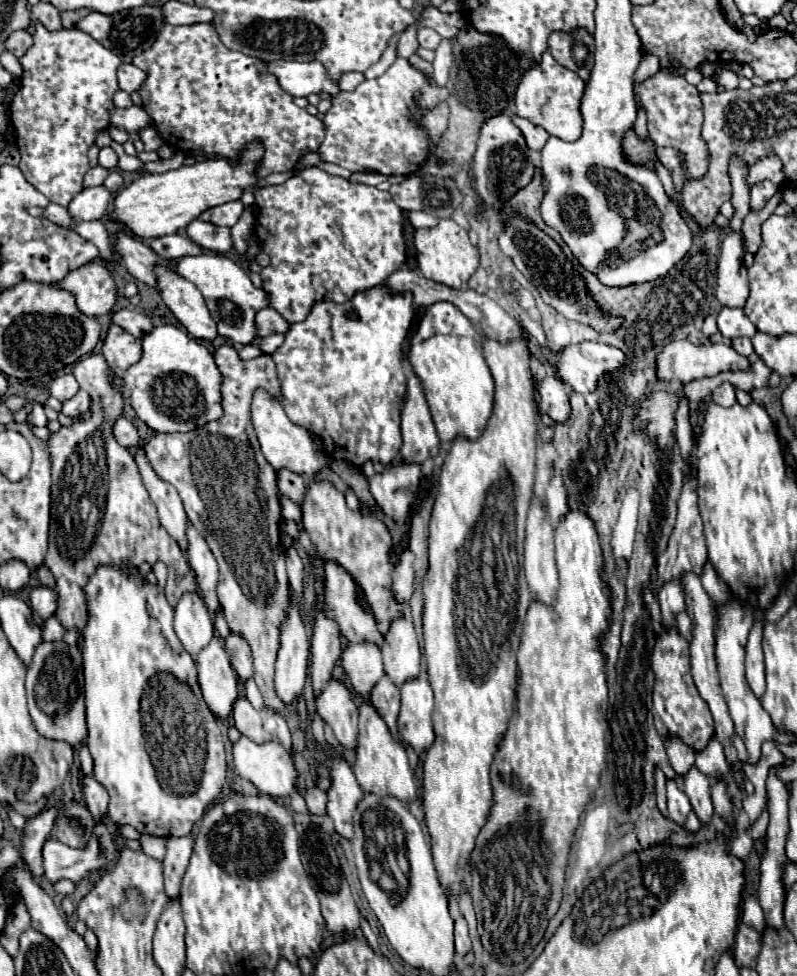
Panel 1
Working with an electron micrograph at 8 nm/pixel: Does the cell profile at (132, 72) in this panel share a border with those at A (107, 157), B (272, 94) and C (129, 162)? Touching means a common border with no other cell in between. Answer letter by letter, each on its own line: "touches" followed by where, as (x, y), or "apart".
A: apart
B: touches (144, 71)
C: apart

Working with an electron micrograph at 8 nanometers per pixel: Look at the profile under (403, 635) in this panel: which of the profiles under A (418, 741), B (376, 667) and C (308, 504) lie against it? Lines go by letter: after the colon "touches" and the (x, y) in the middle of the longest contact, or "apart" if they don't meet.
A: touches (408, 679)
B: touches (382, 660)
C: touches (392, 620)

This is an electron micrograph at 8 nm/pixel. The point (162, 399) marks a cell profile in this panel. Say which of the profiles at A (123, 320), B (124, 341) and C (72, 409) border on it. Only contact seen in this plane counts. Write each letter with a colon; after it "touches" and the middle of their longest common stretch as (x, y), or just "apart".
A: touches (148, 333)
B: touches (135, 361)
C: apart

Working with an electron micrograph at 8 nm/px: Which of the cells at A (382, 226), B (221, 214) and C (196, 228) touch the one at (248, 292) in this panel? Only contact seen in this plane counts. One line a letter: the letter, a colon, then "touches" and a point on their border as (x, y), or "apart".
A: touches (268, 296)
B: apart
C: touches (214, 252)

